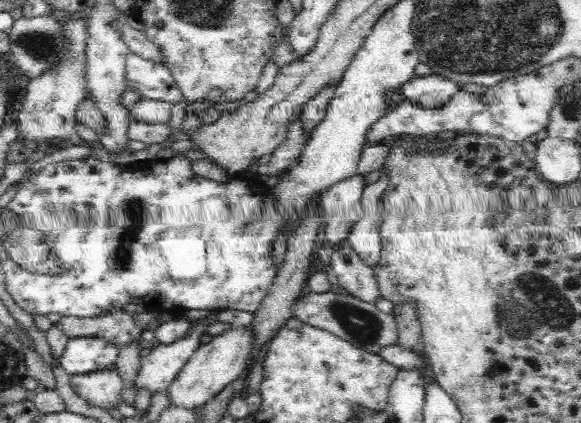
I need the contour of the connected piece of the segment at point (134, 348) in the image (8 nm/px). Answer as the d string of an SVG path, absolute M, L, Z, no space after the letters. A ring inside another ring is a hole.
M138 341L127 342L126 345L119 348L118 358L116 358L117 374L122 378L124 386L123 398L128 404L135 404L135 383L136 374L140 370L140 364L143 360L140 356L140 343Z

